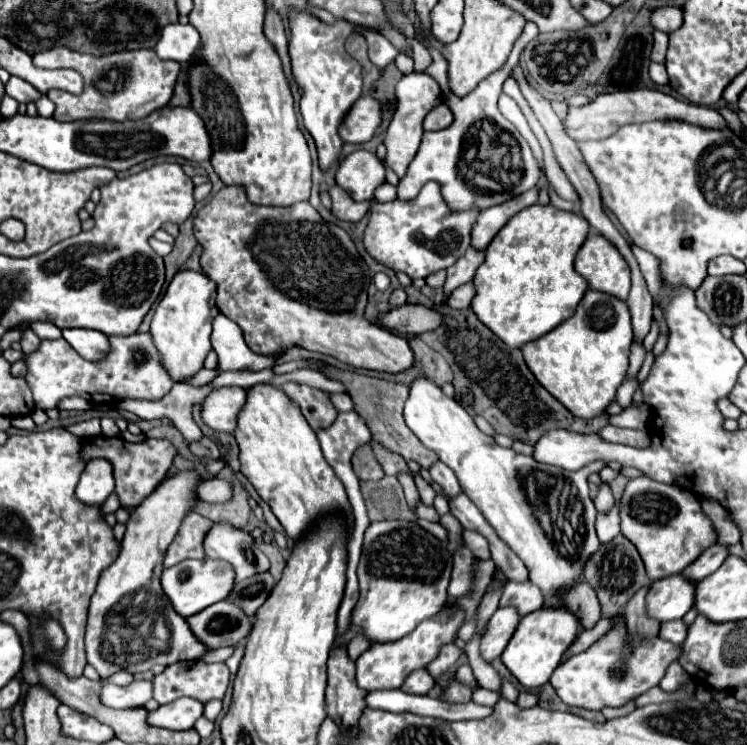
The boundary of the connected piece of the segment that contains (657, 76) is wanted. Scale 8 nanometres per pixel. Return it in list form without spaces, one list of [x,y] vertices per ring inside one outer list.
[[[651,62],[649,74],[651,74],[651,80],[653,80],[655,84],[659,84],[659,86],[669,84],[669,76],[667,76],[667,72],[665,72],[665,66],[663,66],[663,64],[655,64],[655,62]]]

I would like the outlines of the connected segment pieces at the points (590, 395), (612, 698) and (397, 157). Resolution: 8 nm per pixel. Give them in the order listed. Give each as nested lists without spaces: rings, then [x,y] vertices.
[[[587,290],[569,320],[561,322],[543,338],[527,342],[521,350],[529,370],[571,414],[593,418],[605,412],[625,380],[631,340],[633,332],[627,302],[599,290]]]
[[[623,614],[611,616],[611,622],[613,628],[607,634],[603,634],[597,642],[593,642],[585,652],[571,656],[565,664],[561,664],[553,672],[551,686],[567,706],[585,708],[585,710],[623,706],[625,702],[631,702],[643,692],[647,692],[649,688],[657,686],[665,676],[667,666],[679,660],[681,646],[661,640],[659,636],[631,640]]]
[[[405,74],[401,82],[397,84],[397,100],[399,100],[397,112],[385,134],[385,146],[387,146],[385,162],[399,178],[403,178],[409,162],[413,160],[413,154],[419,150],[421,136],[423,136],[423,118],[427,116],[431,108],[435,108],[441,102],[441,90],[439,90],[439,84],[431,76]]]

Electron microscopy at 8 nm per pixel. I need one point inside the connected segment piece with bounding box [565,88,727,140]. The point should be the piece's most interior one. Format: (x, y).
(601, 118)

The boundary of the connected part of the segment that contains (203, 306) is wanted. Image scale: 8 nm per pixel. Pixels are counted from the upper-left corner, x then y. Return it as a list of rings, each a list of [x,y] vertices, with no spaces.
[[[177,272],[169,284],[163,300],[157,304],[151,320],[151,338],[161,354],[161,366],[173,382],[187,382],[193,378],[205,362],[211,350],[211,322],[217,316],[215,306],[215,282],[207,274],[199,272]]]

